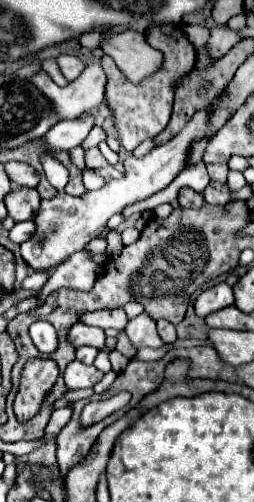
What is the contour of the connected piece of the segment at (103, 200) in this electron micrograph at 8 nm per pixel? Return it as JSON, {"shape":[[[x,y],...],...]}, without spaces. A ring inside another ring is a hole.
{"shape":[[[224,91],[210,105],[196,111],[194,117],[188,121],[188,125],[176,137],[172,137],[168,143],[162,143],[162,145],[154,147],[144,157],[130,155],[124,161],[126,175],[122,179],[108,181],[102,189],[88,191],[80,199],[78,197],[68,197],[64,191],[60,191],[60,197],[56,197],[52,201],[42,201],[42,207],[36,215],[36,227],[38,229],[26,243],[20,245],[20,253],[22,253],[24,263],[28,267],[36,269],[36,271],[48,269],[52,265],[62,263],[68,255],[72,255],[76,251],[82,251],[88,241],[96,239],[102,233],[102,229],[106,227],[106,221],[112,215],[120,213],[124,207],[128,207],[136,201],[148,199],[150,195],[166,189],[178,177],[178,173],[188,165],[188,153],[190,153],[192,143],[208,137],[208,123],[210,123],[208,115],[214,113],[222,95],[224,95]]]}

